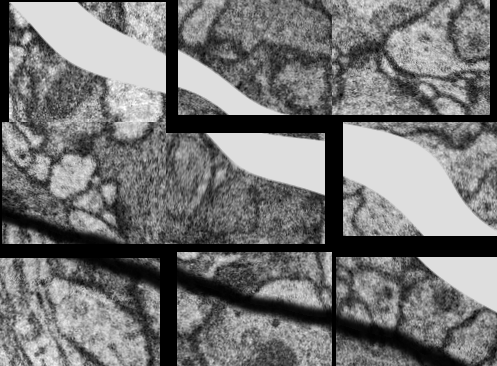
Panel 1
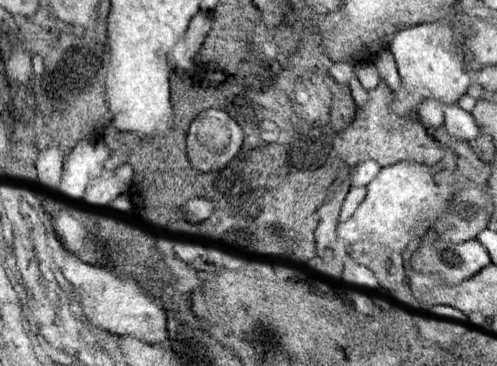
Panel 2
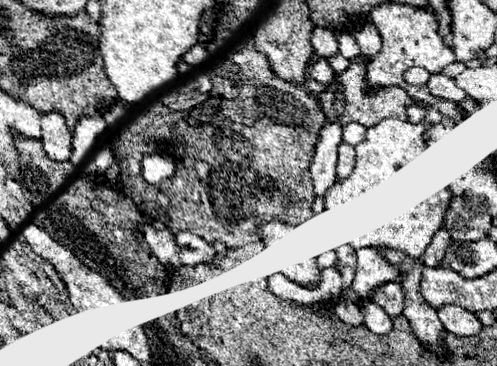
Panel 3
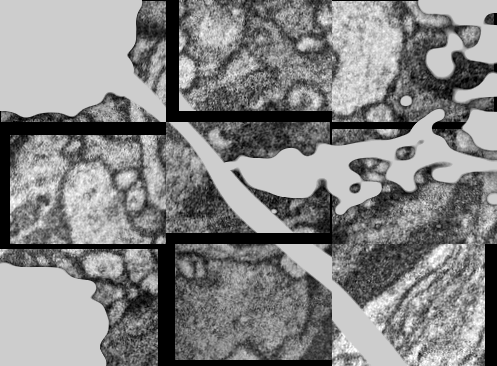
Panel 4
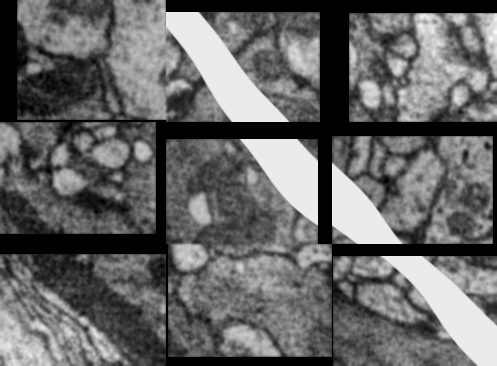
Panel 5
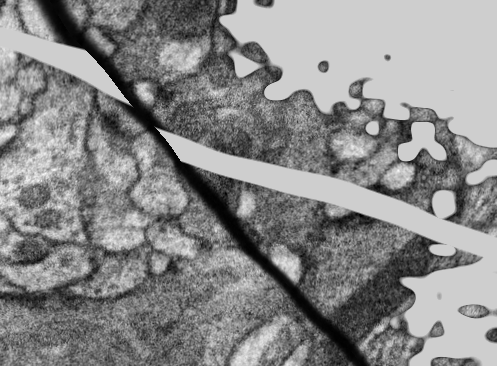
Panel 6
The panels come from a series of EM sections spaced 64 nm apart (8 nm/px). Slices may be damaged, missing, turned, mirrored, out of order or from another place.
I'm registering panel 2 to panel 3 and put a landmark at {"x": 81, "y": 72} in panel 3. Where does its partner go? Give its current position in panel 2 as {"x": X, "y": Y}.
{"x": 81, "y": 102}

